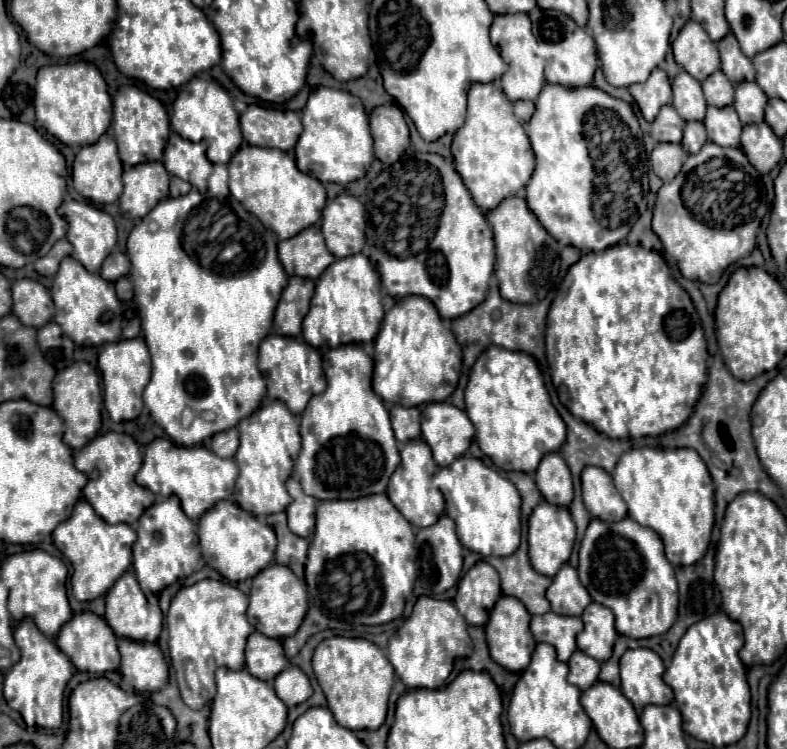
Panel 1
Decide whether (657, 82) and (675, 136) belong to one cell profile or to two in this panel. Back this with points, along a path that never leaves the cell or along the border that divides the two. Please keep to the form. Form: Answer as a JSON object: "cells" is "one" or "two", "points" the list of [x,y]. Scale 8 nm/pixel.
{"cells":"two","points":[[650,123],[653,123],[655,121],[655,118],[658,116],[658,113],[660,112],[660,109],[663,106],[671,104]]}

